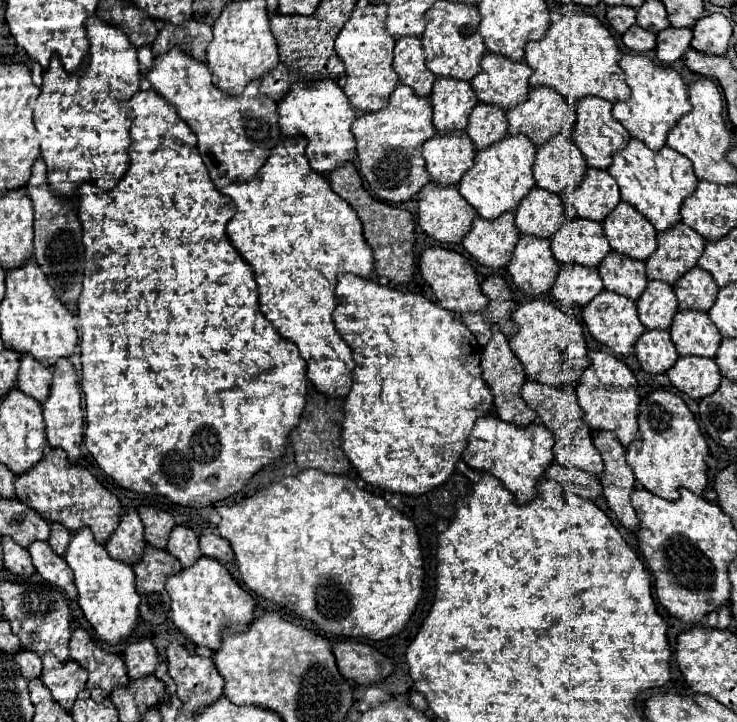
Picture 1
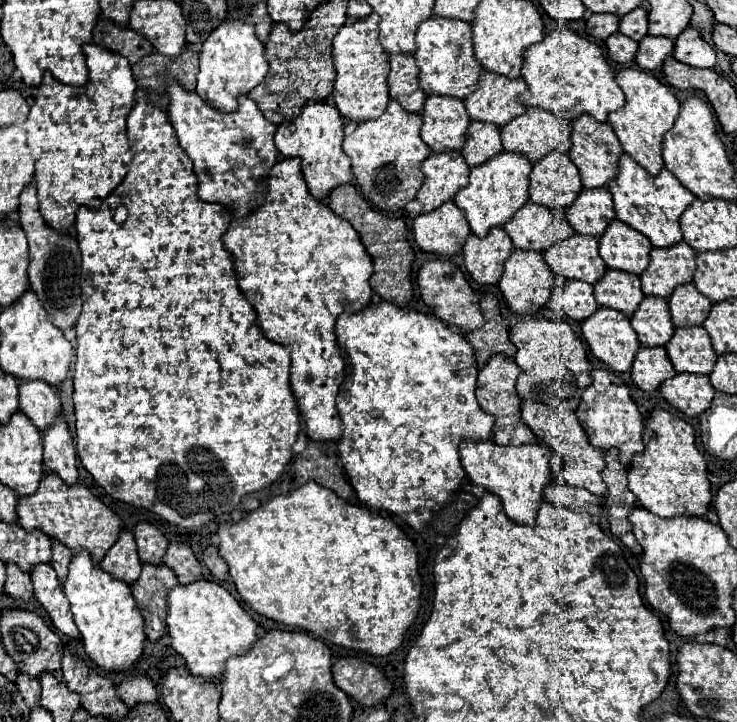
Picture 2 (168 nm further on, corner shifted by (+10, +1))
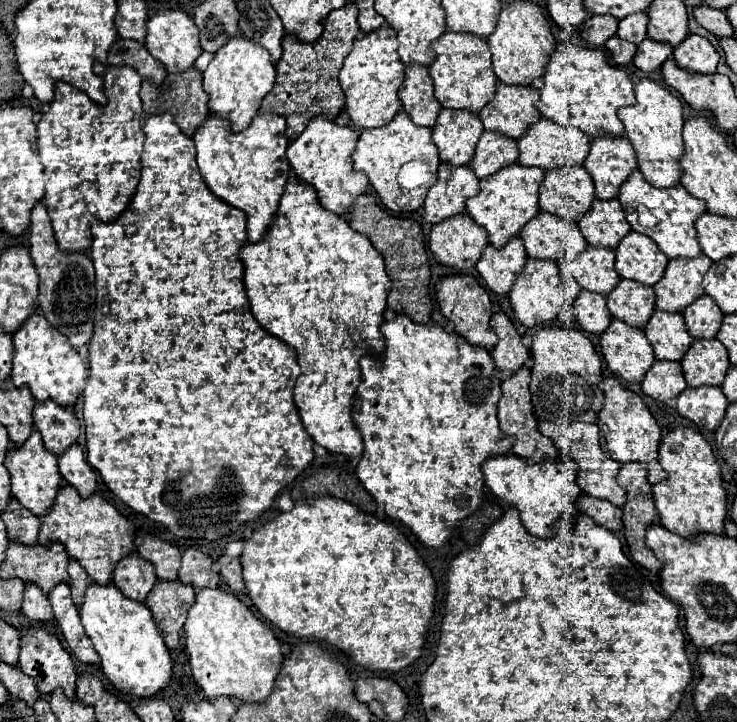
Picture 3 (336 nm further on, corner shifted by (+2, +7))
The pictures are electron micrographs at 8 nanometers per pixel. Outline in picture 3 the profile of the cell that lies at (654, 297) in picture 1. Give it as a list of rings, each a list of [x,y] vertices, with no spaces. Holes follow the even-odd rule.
[[[654,309],[644,333],[654,347],[656,359],[680,361],[682,353],[686,353],[692,343],[692,337],[684,325],[684,317],[680,313],[668,313],[662,309]]]

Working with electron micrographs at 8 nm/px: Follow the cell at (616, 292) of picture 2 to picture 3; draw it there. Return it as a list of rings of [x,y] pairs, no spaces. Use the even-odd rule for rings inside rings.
[[[620,279],[606,297],[612,317],[626,321],[632,327],[644,327],[654,311],[654,289],[632,279]]]

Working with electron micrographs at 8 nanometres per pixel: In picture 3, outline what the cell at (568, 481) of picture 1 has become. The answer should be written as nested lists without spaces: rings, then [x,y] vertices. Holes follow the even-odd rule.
[[[582,493],[576,501],[576,509],[580,513],[592,517],[598,525],[602,525],[610,531],[618,531],[622,527],[622,509],[612,505],[610,501],[596,499],[596,497],[590,497],[590,495]]]

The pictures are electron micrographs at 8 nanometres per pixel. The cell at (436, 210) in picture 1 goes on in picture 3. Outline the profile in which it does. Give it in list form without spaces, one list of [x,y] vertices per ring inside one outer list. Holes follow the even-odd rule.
[[[468,213],[448,217],[432,225],[430,231],[430,251],[436,261],[450,267],[474,267],[486,245],[488,237],[484,229]]]

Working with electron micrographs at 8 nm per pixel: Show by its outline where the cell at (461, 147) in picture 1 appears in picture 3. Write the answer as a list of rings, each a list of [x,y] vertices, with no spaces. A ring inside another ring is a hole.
[[[442,163],[438,167],[438,181],[430,187],[424,203],[424,219],[434,225],[436,221],[462,213],[466,199],[478,191],[478,177],[470,165]]]

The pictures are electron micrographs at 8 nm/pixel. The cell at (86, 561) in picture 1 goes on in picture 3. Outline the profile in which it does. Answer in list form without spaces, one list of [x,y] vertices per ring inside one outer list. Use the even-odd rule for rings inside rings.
[[[90,581],[80,607],[80,617],[86,635],[100,655],[102,671],[114,687],[134,697],[150,697],[170,683],[170,653],[158,633],[150,609],[144,603],[128,599],[114,583],[100,585]]]

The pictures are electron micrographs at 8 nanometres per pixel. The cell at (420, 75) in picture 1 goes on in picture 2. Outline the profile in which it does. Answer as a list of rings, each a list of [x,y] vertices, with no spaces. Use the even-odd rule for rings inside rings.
[[[390,55],[390,75],[388,75],[388,87],[390,87],[390,97],[396,99],[408,113],[422,113],[426,93],[420,91],[418,87],[418,65],[412,55]]]

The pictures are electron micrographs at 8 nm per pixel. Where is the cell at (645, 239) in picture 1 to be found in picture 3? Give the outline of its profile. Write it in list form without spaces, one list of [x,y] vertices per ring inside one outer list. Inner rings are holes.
[[[630,231],[614,249],[616,271],[624,279],[634,279],[644,285],[654,285],[668,263],[668,257],[650,241],[650,237]]]

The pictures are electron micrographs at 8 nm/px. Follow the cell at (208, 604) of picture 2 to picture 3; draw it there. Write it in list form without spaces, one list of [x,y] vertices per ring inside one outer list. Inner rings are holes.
[[[222,587],[200,589],[188,609],[184,637],[194,681],[206,697],[228,695],[242,701],[264,701],[272,691],[282,661],[278,639],[234,593]]]

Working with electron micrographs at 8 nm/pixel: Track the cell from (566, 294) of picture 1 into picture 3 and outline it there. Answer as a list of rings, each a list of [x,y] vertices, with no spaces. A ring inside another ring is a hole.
[[[582,289],[572,305],[572,311],[580,323],[580,327],[588,333],[602,333],[604,327],[610,323],[610,313],[606,307],[606,297],[600,293],[592,293]]]

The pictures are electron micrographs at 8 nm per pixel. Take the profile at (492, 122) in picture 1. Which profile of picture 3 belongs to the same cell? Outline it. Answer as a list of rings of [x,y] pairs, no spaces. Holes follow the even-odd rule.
[[[484,131],[476,145],[470,167],[474,169],[478,179],[484,179],[490,173],[502,169],[504,165],[514,163],[516,159],[518,159],[518,149],[512,137],[504,137],[498,131]]]

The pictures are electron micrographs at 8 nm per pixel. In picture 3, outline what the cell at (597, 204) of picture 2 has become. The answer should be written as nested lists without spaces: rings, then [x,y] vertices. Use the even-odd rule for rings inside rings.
[[[594,199],[578,225],[590,245],[604,245],[610,249],[614,249],[620,243],[620,237],[630,231],[618,199]]]

